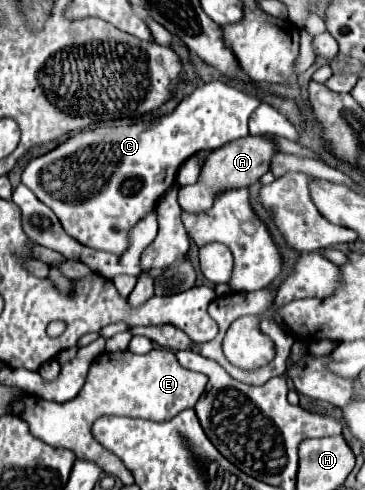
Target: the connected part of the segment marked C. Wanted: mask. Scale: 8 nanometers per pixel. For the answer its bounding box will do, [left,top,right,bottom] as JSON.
[23,82,261,254]

